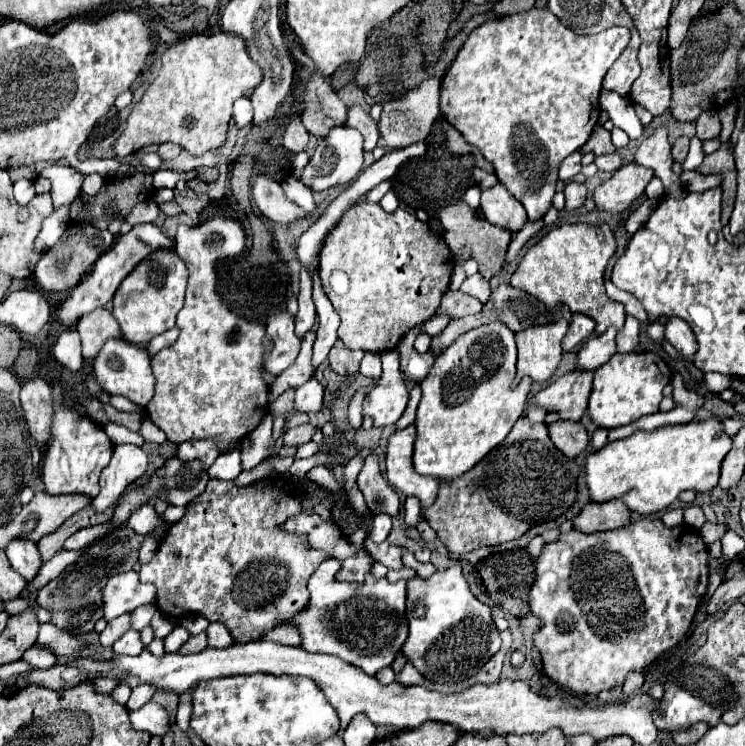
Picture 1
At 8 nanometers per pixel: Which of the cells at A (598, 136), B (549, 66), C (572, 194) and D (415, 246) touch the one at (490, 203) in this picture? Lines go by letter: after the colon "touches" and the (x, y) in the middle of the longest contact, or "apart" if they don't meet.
A: apart
B: touches (516, 198)
C: apart
D: apart

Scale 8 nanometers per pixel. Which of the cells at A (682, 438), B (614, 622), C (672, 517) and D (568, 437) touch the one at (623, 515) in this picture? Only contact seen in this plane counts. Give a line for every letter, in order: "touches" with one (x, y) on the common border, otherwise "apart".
A: touches (614, 499)
B: touches (601, 531)
C: apart
D: apart

